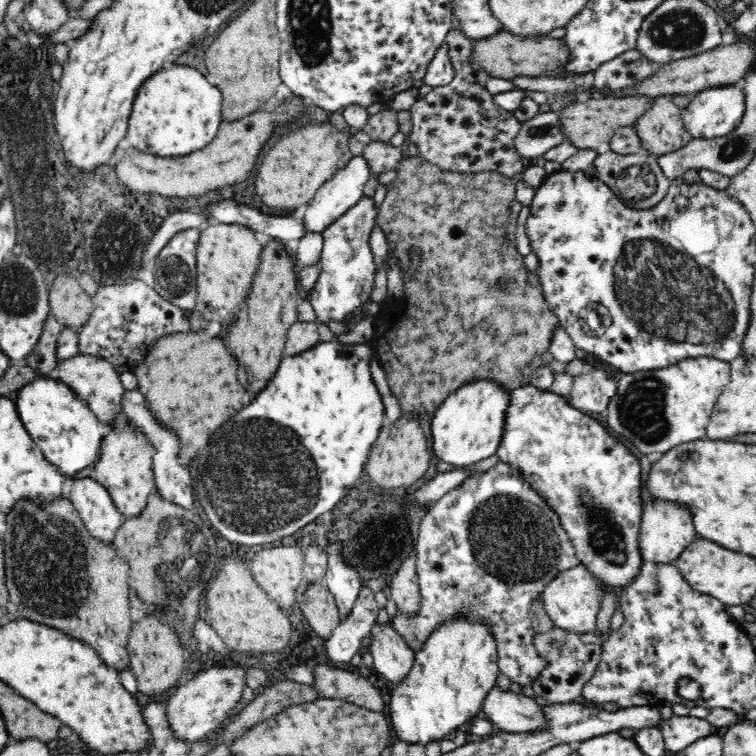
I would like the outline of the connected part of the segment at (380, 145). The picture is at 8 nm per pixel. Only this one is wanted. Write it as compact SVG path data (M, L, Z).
M370 141L365 145L363 155L374 174L392 172L407 157L404 146L395 146L390 141Z

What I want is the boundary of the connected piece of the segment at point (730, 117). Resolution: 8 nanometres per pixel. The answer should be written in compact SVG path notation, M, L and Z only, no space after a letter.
M737 84L703 90L682 109L683 126L692 138L724 136L741 121L745 102Z

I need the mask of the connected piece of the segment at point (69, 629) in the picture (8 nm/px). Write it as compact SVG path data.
M64 495L50 502L19 498L2 522L6 526L1 536L6 590L20 618L56 628L92 645L98 656L118 672L128 667L129 566L112 542L94 537L72 501Z

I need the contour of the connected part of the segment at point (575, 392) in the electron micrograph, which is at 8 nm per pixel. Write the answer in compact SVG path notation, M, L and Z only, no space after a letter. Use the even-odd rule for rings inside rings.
M587 370L573 377L569 403L583 413L607 410L610 399L617 393L618 378L610 378L604 370Z

